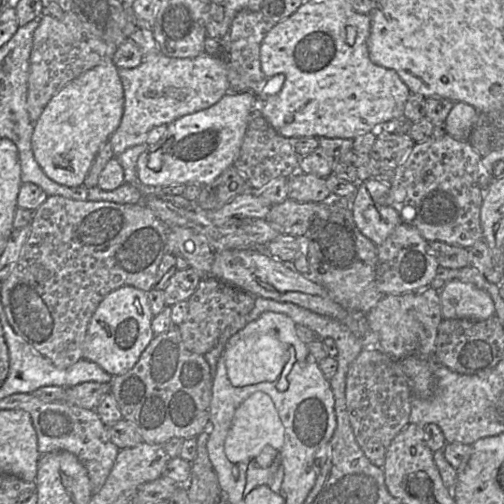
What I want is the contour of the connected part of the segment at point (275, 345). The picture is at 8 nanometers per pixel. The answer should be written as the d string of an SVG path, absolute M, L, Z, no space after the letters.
M249 332L239 337L234 344L226 344L222 357L225 360L227 375L231 384L235 387L243 387L278 380L288 361L288 350L276 338L275 334L256 335L256 332Z

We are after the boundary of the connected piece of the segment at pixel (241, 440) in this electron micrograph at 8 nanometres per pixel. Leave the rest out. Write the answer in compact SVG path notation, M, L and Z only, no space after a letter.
M261 391L254 392L235 410L231 427L224 443L226 457L233 464L255 459L266 446L280 450L284 444L284 426L271 397Z

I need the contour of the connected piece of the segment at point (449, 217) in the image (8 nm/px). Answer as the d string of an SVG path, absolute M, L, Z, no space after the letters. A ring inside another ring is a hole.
M447 133L440 139L432 137L427 141L415 143L406 160L395 169L395 177L390 184L388 198L380 199L379 202L382 205L392 206L398 212L401 223L417 229L429 243L439 241L468 249L483 239L480 212L485 190L482 188L482 179L480 179L481 158L468 141L458 141ZM405 207L415 209L416 214L413 220L403 216Z

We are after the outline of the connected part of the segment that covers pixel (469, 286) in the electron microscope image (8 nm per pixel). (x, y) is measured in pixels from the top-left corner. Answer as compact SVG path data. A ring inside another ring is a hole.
M452 280L439 292L444 320L485 320L495 314L491 296L472 283Z

